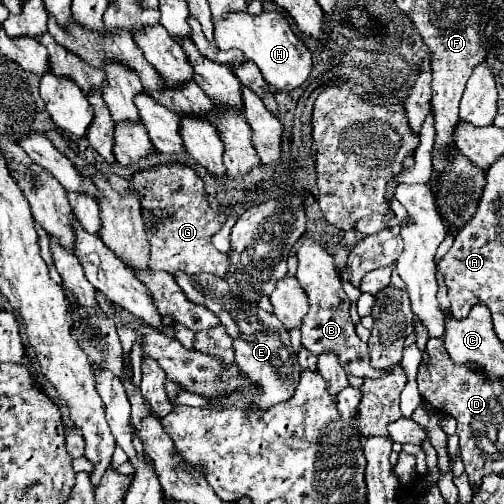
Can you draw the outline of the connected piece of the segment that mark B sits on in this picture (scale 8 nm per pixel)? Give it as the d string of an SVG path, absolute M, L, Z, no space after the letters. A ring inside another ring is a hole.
M302 237L298 247L298 271L296 277L306 291L310 299L310 311L302 319L302 345L310 349L314 355L332 351L338 355L342 367L346 373L354 373L354 376L376 378L383 374L383 370L376 370L370 367L370 353L368 345L362 343L354 331L354 323L350 319L350 299L342 289L340 273L334 265L332 255L314 241L312 237Z

